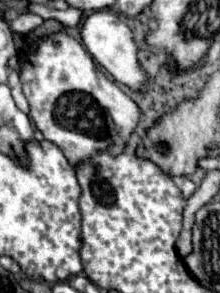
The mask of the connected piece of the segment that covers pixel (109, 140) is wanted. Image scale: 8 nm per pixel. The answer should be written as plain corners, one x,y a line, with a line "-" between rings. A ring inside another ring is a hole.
65,32
51,34
39,40
37,48
29,54
29,60
21,60
21,64
23,68
19,78
23,84
23,94
31,108
29,116
35,122
35,126
43,132
45,140
61,148
61,152
65,154
71,166
79,166
87,158
93,158
99,152
109,152
111,156
119,156
129,148
129,140
139,124
141,110
113,80
107,78
107,74
95,64
93,56
79,40
75,40

